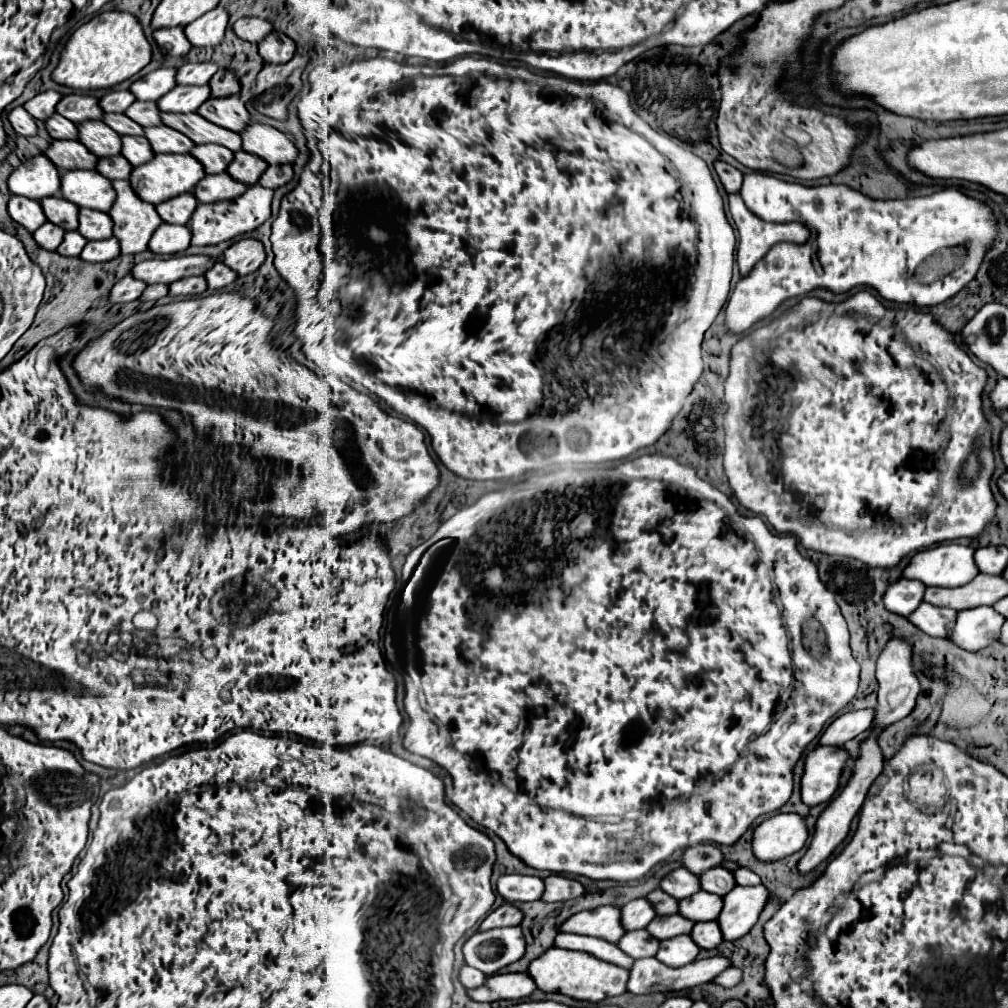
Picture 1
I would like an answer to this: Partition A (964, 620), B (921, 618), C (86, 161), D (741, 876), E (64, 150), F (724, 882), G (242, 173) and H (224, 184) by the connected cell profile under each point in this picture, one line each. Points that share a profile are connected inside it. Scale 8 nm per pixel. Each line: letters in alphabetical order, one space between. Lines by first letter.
A
B
C E
D
F
G
H

